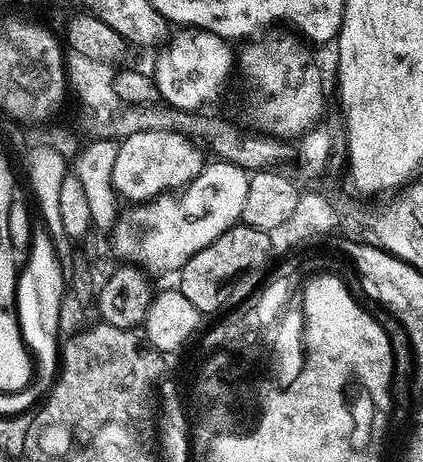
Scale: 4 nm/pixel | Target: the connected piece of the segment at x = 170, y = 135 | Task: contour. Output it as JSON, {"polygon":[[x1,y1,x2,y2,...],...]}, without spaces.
{"polygon":[[176,131,138,132,124,137,118,149,118,157,114,160,114,189,117,196,121,200,128,199,124,201,143,201,187,187,206,166,206,158,198,148,200,147,193,140]]}

